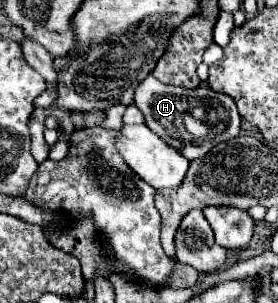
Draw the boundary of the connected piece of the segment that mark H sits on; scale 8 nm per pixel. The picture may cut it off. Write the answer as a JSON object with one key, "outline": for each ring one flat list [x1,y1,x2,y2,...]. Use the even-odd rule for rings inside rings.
{"outline":[[147,75,139,87,135,89,135,105,141,109,145,115,145,123,153,133,163,137,171,147,179,149,189,161,203,157,213,145,219,141,229,141,231,137,239,135,239,111,235,101,225,95,209,89,207,85,199,85,195,89,183,89,183,87,173,87,157,81,153,75],[187,115,197,119,199,123,209,123,209,133,193,133,189,131,189,121]]}

